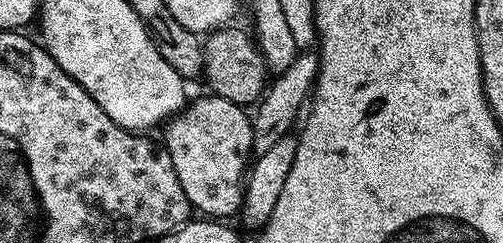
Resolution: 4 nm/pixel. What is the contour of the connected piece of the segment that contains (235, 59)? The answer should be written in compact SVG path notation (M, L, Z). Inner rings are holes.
M234 26L220 27L204 37L205 66L203 80L209 83L208 91L242 106L253 106L262 99L267 88L265 59L248 31L240 32ZM250 104L250 105L249 105Z

